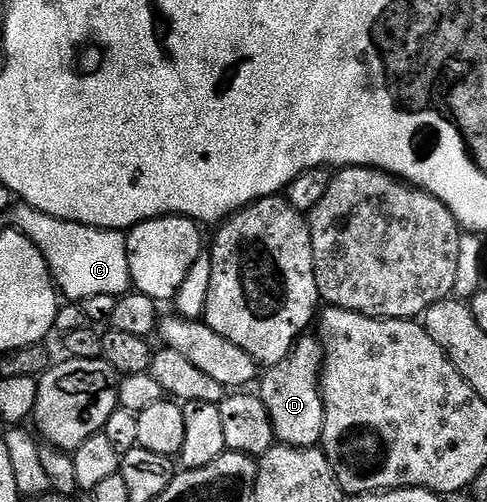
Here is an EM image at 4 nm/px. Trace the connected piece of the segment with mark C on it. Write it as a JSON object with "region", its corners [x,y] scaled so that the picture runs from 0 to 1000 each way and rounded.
{"region":[[[97,434],[90,506],[111,570],[138,598],[166,600],[181,592],[253,590],[269,578],[263,496],[251,460],[218,460],[138,436]]]}

